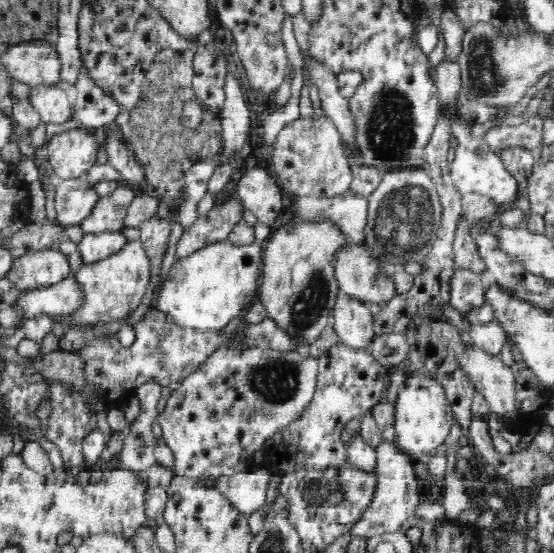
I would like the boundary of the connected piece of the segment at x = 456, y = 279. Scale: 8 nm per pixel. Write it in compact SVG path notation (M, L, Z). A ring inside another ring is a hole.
M458 268L449 278L449 304L460 313L485 303L485 287L481 283L481 274L467 268Z

